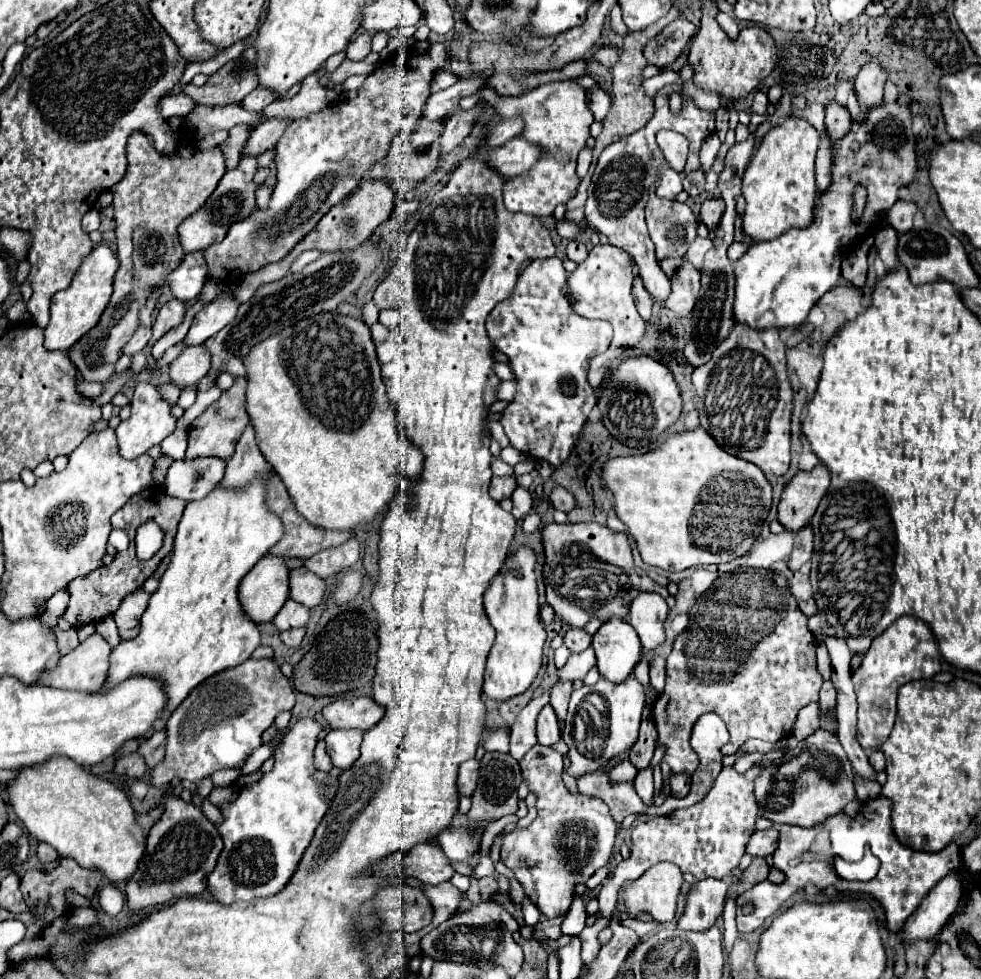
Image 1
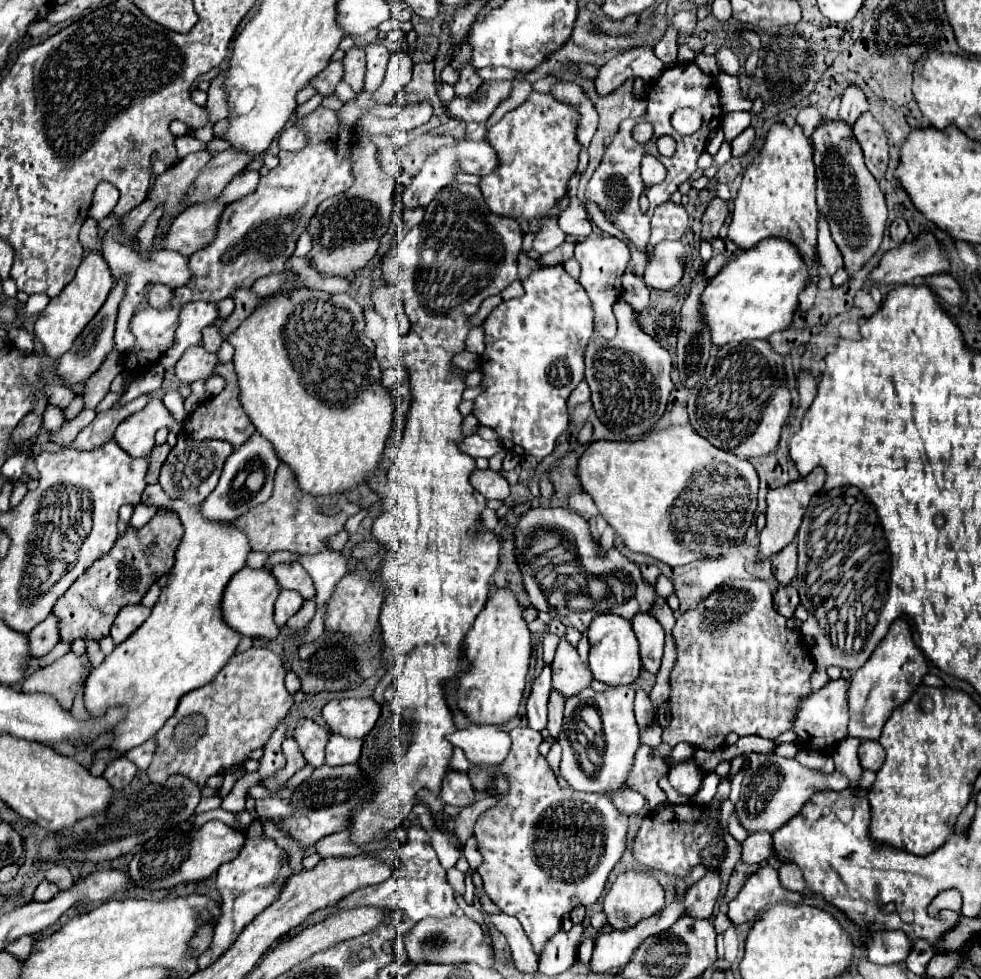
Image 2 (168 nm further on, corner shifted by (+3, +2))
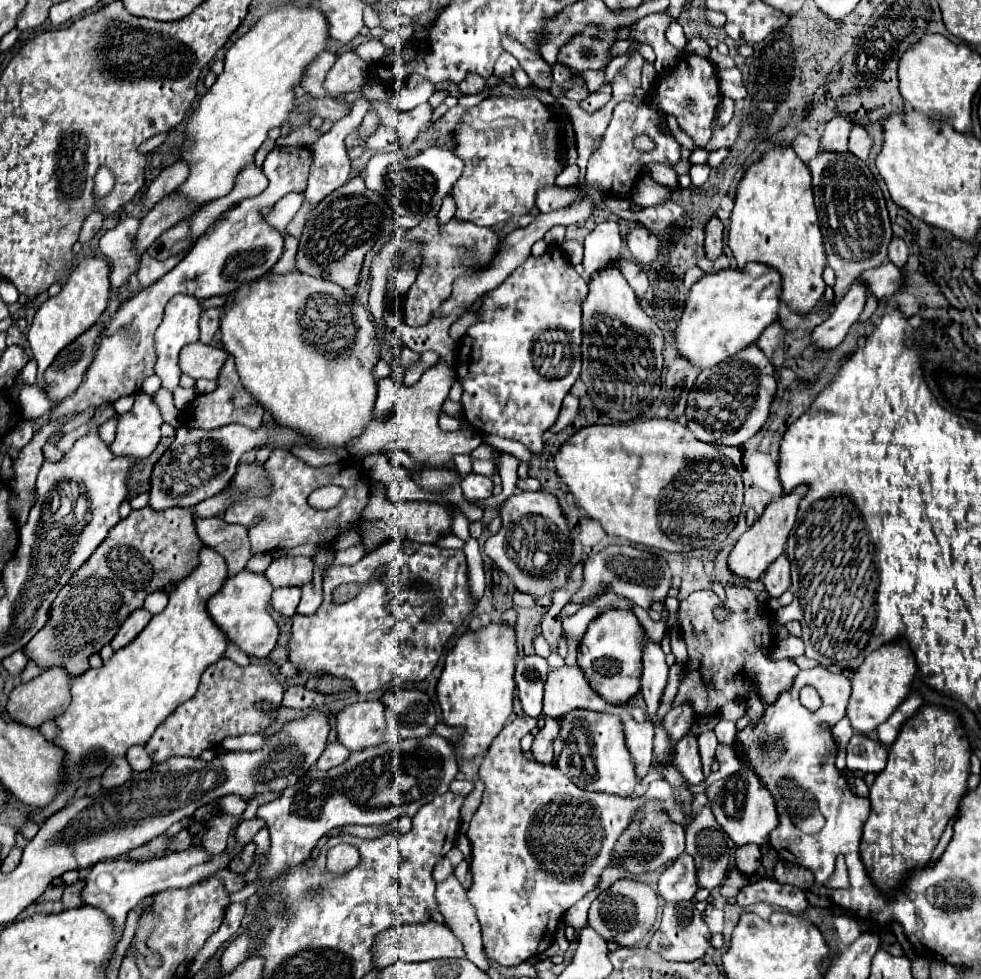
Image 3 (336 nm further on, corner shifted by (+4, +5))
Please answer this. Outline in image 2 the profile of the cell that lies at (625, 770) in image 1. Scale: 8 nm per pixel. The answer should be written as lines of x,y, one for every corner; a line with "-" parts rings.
641,745
635,753
635,761
631,773
627,775
627,787
639,791
651,805
653,811
661,809
667,803
665,793
659,789
657,781
665,773
665,757
669,755
671,747
661,745
659,751
653,751
649,745

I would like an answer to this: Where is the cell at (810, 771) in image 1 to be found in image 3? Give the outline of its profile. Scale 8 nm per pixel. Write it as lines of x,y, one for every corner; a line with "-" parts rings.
744,768
744,770
730,774
724,780
716,780
708,784
706,798
708,798
708,804
712,808
716,822
734,840
736,846
742,846
742,844
760,846
768,840
768,832
772,832
778,826
778,814
774,808
774,800
752,770

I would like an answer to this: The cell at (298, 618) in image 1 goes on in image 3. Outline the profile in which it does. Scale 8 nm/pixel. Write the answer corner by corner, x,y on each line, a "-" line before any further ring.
278,588
272,592
274,610
282,616
294,616
300,602
300,588

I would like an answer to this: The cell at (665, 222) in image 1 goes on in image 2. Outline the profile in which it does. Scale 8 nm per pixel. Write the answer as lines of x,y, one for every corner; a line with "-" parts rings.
671,201
659,205
651,219
651,245
657,245
663,239
681,239
687,231
687,211
683,205

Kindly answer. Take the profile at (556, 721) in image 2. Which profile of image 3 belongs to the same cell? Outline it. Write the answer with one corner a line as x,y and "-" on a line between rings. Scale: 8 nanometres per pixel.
546,718
544,728
534,736
532,742
532,760
538,764
554,764
554,750
552,750
552,742
558,736
558,722
556,718

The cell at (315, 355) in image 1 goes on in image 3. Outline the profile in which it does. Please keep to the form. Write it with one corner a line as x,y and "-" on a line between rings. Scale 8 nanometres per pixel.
268,272
266,276
262,276
254,282
246,282
242,286
238,286
238,290
232,292
232,304
226,306
224,316
220,318
220,332
222,332
224,348
236,358
236,368
238,368
238,374
240,374
240,380
242,380
244,388
264,408
268,408
272,412
272,418
280,426
292,426
292,428
300,430
302,434
310,436
314,440
316,448
344,448
344,444
348,440
356,438
366,428
366,424
370,422
372,410
374,410
374,400
376,400
376,390
378,390
376,380
372,376
372,368
380,360
380,344
376,340
376,328
370,322
368,312
364,310
364,306
356,304
356,300
352,296
348,296
346,290
340,288
338,284
332,284
330,280
298,274
298,272
290,272
290,274

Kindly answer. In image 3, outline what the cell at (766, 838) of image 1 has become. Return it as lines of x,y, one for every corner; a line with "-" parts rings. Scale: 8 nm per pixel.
744,844
736,848
734,858
736,858
736,868
746,876
752,876
760,868
760,848
756,844

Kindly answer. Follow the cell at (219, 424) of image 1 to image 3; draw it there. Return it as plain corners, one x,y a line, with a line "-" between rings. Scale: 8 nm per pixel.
228,356
220,376
218,376
218,386
210,394
200,394
192,404
188,404
180,412
180,422
188,428
202,428
202,430
214,430
226,424
244,424
248,428
258,428
260,426
260,408
254,396
242,386
240,376
234,366
234,358

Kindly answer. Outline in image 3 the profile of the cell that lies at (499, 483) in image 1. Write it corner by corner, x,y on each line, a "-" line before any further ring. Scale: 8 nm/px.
468,474
466,478
462,478
462,492
464,498
470,502
478,502
478,500
486,500
492,496
492,480
488,476
480,476
480,474

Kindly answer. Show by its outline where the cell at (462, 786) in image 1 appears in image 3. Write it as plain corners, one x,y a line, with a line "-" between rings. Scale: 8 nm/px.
454,780
450,784
450,792
458,794
458,796
468,796
472,790
474,790
474,784
468,780

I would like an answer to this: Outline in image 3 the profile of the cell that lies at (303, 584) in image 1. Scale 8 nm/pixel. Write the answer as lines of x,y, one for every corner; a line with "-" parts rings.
286,556
274,560
264,576
272,584
272,588
284,588
284,586
304,586
312,578
312,558
306,556

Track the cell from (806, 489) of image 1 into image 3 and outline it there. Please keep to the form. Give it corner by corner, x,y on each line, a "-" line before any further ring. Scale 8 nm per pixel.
804,486
796,488
792,494
782,494
778,502
768,504
768,508
764,510
764,514
760,516
760,520
756,520
752,524
752,528
740,536
740,540
736,542
736,546
732,548
732,552
728,554
728,570
742,578
742,580
756,580
764,574
764,570
784,552
784,544
788,538
788,532
794,526
796,520
796,510
798,510
798,502
802,498
802,494
806,492

